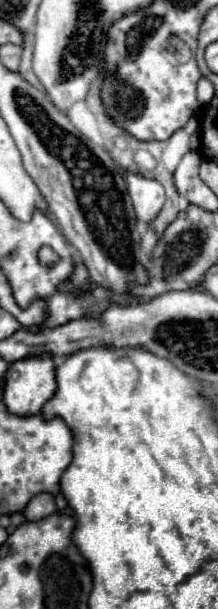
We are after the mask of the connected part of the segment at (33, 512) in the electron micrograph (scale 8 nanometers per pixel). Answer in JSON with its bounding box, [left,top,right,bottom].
[23,493,57,521]

